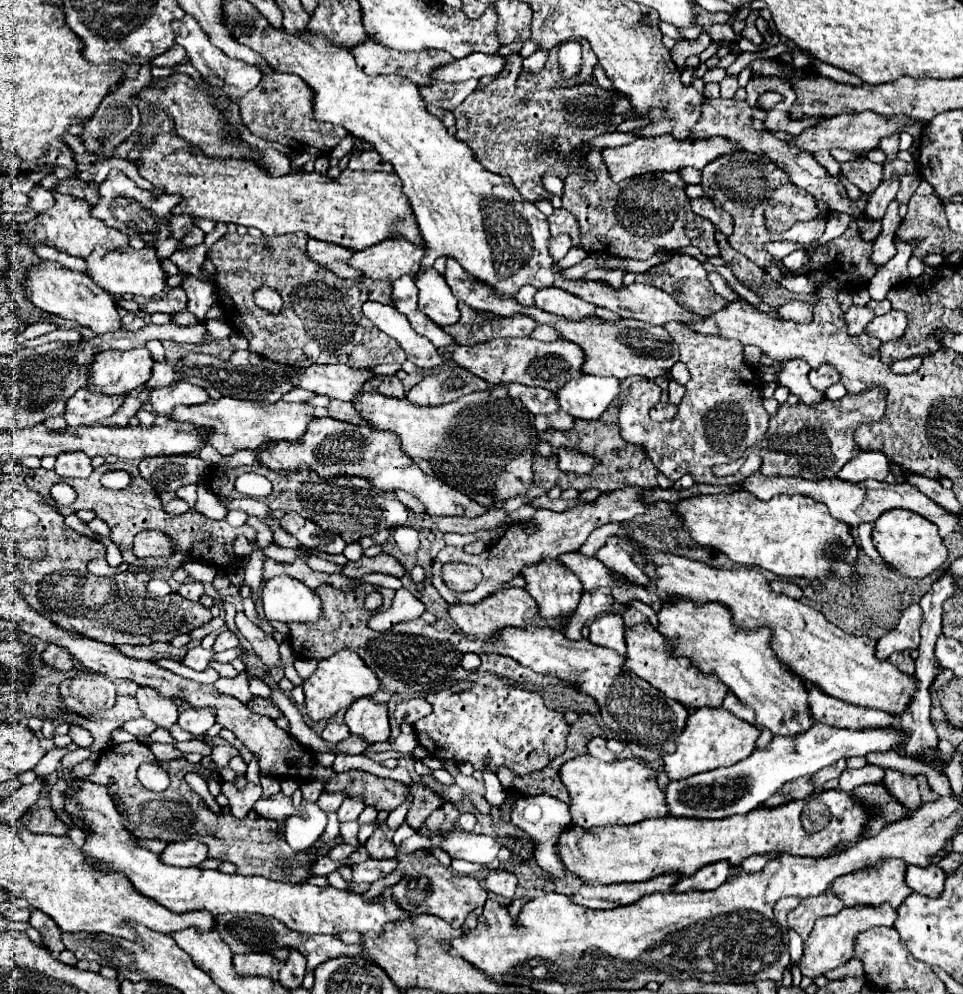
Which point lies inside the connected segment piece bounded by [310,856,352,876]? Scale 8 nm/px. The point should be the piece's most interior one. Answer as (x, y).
(322, 866)

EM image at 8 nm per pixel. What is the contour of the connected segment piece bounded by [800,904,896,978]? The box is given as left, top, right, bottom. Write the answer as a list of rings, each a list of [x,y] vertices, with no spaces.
[[[890,904],[842,908],[834,916],[824,916],[824,918],[816,920],[814,930],[808,936],[810,940],[804,942],[804,956],[800,960],[800,968],[804,970],[804,976],[816,978],[816,976],[822,976],[828,970],[838,968],[844,962],[848,962],[852,958],[854,936],[858,932],[864,932],[864,930],[868,930],[872,926],[894,926],[894,922],[896,922],[896,910]]]

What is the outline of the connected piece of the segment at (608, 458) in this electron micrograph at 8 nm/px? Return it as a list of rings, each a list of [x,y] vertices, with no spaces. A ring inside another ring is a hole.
[[[614,404],[610,410],[606,410],[598,420],[576,420],[576,426],[568,432],[560,432],[560,430],[546,430],[542,434],[544,440],[548,440],[552,444],[552,458],[544,460],[544,462],[534,462],[534,488],[532,492],[528,492],[526,496],[534,498],[540,494],[546,494],[550,488],[560,486],[562,490],[566,488],[598,488],[600,492],[610,492],[628,486],[642,486],[642,488],[654,488],[656,486],[656,466],[652,464],[652,460],[648,458],[646,450],[642,446],[630,444],[620,436],[614,436],[612,440],[612,430],[618,430],[618,412],[620,412],[620,404]],[[556,448],[574,448],[574,450],[582,450],[588,454],[594,454],[596,458],[600,458],[600,464],[596,466],[596,472],[592,472],[590,476],[574,476],[574,474],[564,474],[556,468]]]

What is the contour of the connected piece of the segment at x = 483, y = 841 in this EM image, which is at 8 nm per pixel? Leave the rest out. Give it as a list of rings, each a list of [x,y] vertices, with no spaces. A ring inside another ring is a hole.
[[[444,826],[440,830],[440,834],[446,836],[446,842],[442,844],[442,850],[446,850],[452,858],[462,858],[462,860],[468,860],[468,862],[488,864],[500,852],[500,844],[492,836],[454,832],[454,828],[448,828],[448,826]]]

